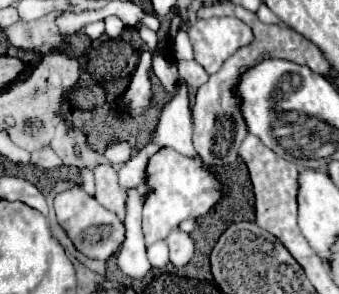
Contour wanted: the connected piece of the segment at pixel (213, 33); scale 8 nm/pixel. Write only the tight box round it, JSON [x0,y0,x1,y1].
[187,17,253,73]

